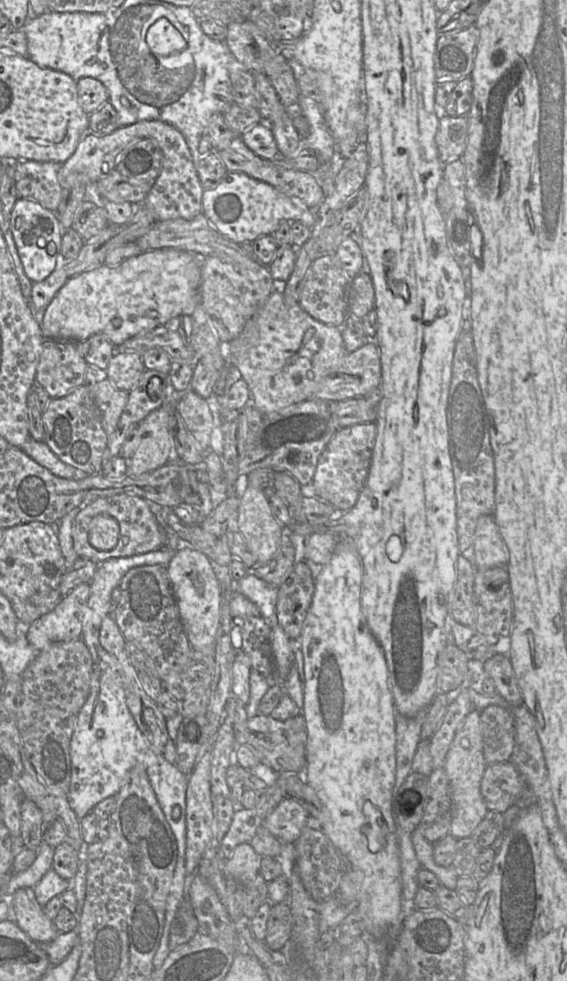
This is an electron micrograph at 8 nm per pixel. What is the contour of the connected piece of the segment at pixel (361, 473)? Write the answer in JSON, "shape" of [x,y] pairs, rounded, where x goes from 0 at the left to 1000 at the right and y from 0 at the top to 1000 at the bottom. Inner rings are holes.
{"shape":[[[663,429],[596,437],[566,462],[550,488],[563,509],[601,521],[626,515],[651,482],[663,443]]]}

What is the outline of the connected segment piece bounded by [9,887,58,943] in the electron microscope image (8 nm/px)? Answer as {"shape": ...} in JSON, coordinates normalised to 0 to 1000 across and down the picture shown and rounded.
{"shape":[[[58,905],[30,906],[16,917],[23,926],[23,939],[55,958],[79,961],[97,957],[102,948],[63,917]]]}

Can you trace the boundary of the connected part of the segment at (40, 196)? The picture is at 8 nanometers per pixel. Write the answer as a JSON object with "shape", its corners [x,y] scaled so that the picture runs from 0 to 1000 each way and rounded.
{"shape":[[[37,163],[25,167],[25,183],[34,202],[67,206],[101,216],[108,206],[104,168],[83,164]]]}

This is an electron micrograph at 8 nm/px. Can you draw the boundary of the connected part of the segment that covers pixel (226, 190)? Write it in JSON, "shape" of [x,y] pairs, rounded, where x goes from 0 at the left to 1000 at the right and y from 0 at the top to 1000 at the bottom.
{"shape":[[[404,174],[379,192],[360,193],[356,217],[388,238],[414,248],[448,246],[462,240],[480,239],[497,225],[529,225],[547,232],[557,225],[531,203],[510,201],[432,176]]]}

